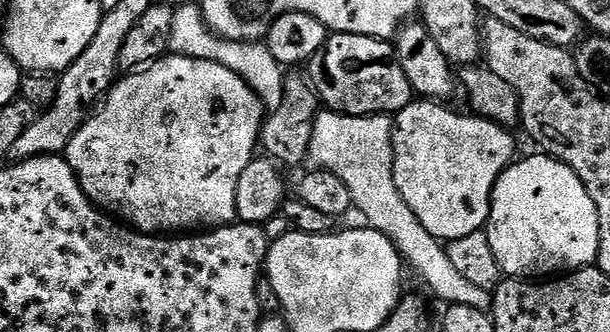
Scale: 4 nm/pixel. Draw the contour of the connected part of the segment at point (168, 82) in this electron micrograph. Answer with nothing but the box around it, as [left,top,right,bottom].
[64,52,263,235]

